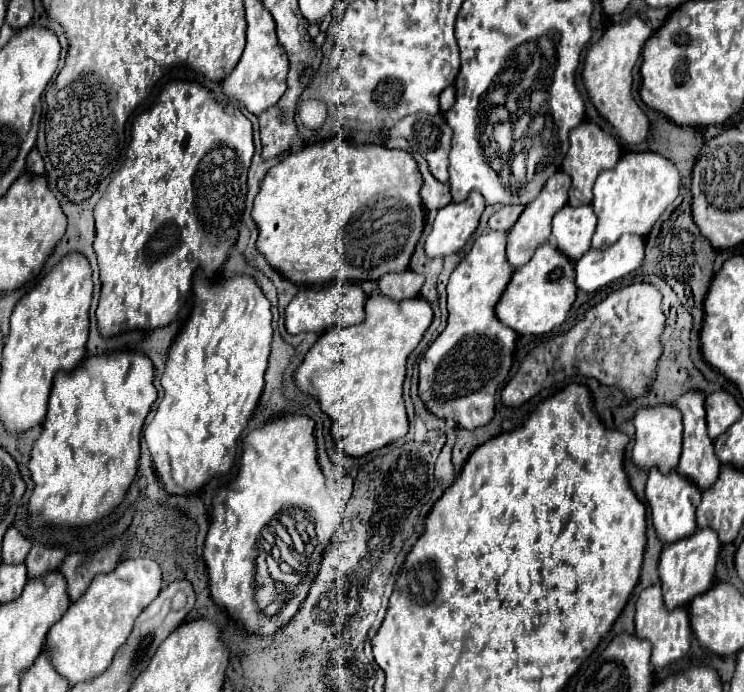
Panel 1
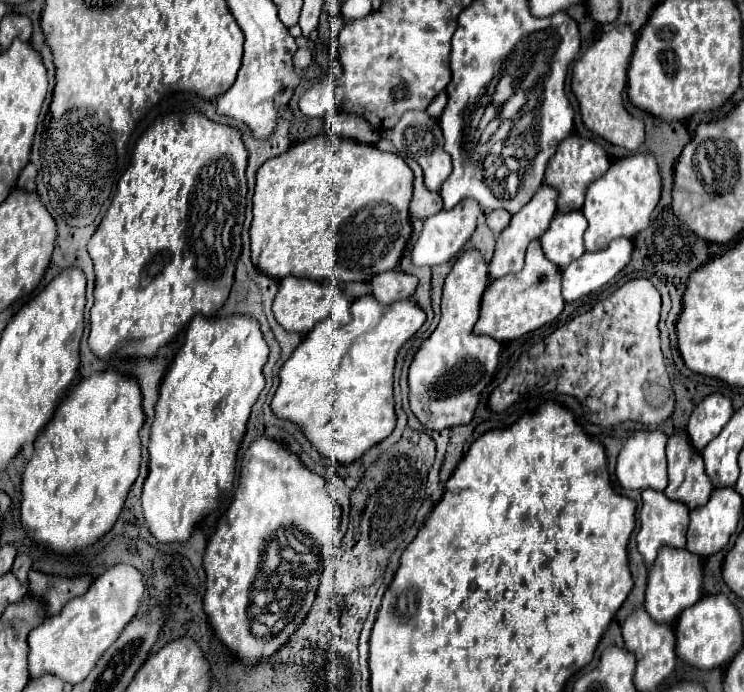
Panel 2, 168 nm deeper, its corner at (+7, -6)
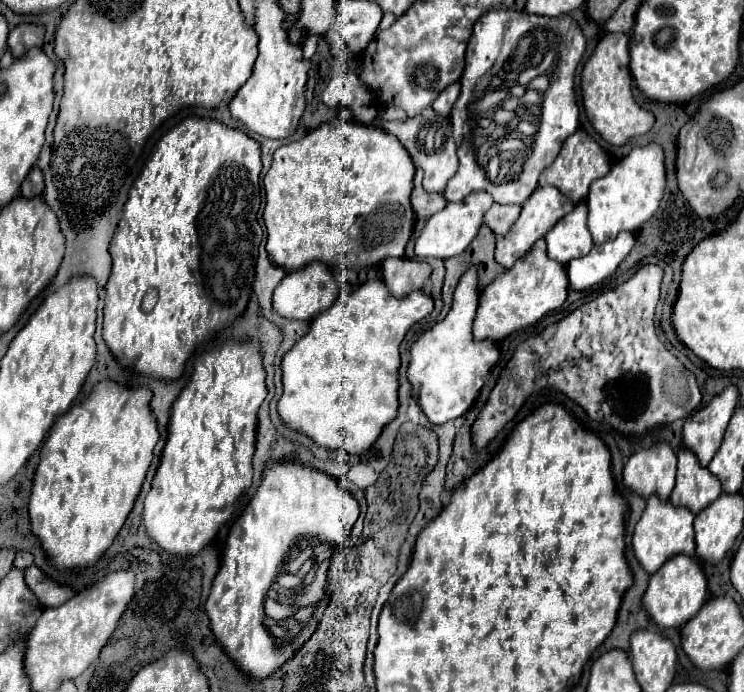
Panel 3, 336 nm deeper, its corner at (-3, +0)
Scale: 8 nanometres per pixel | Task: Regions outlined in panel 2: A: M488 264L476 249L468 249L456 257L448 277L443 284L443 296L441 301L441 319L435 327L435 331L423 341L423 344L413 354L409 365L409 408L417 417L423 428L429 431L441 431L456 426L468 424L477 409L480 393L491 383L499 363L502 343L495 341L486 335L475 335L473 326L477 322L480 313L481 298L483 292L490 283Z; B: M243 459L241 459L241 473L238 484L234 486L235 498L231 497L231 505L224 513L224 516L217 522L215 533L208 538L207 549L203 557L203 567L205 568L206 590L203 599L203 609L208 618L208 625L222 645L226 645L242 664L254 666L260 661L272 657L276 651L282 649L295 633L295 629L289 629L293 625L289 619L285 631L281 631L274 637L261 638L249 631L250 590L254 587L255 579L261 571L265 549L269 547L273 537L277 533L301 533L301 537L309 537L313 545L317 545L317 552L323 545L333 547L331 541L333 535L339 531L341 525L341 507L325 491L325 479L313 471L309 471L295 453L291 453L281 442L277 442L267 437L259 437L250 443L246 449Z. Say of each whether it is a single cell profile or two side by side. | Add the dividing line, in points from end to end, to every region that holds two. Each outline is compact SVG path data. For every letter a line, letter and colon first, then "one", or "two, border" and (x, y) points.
A: one
B: one

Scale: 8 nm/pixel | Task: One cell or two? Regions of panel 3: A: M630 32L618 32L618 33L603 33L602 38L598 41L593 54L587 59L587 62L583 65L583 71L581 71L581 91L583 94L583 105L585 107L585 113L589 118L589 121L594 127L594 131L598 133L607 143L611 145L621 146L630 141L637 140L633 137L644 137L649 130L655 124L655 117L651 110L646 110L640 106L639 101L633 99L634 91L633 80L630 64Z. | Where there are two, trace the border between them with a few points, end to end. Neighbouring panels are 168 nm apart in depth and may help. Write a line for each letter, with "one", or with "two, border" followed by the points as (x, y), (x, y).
A: one

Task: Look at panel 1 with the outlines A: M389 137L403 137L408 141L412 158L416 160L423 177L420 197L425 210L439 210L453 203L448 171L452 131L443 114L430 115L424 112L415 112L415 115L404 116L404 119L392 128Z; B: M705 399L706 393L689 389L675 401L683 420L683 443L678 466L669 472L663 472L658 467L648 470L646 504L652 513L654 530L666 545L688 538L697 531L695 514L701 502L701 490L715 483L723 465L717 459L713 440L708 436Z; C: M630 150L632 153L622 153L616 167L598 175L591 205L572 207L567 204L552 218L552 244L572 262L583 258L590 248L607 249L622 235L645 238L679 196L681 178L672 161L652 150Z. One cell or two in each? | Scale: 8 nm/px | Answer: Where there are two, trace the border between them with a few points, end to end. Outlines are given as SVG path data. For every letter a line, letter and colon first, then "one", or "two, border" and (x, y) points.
A: two, border (410, 151), (416, 151), (427, 163), (428, 169), (439, 180), (448, 183)
B: two, border (676, 468), (679, 472), (686, 475), (700, 490)
C: two, border (591, 205), (596, 218), (595, 229), (591, 236), (591, 247)

